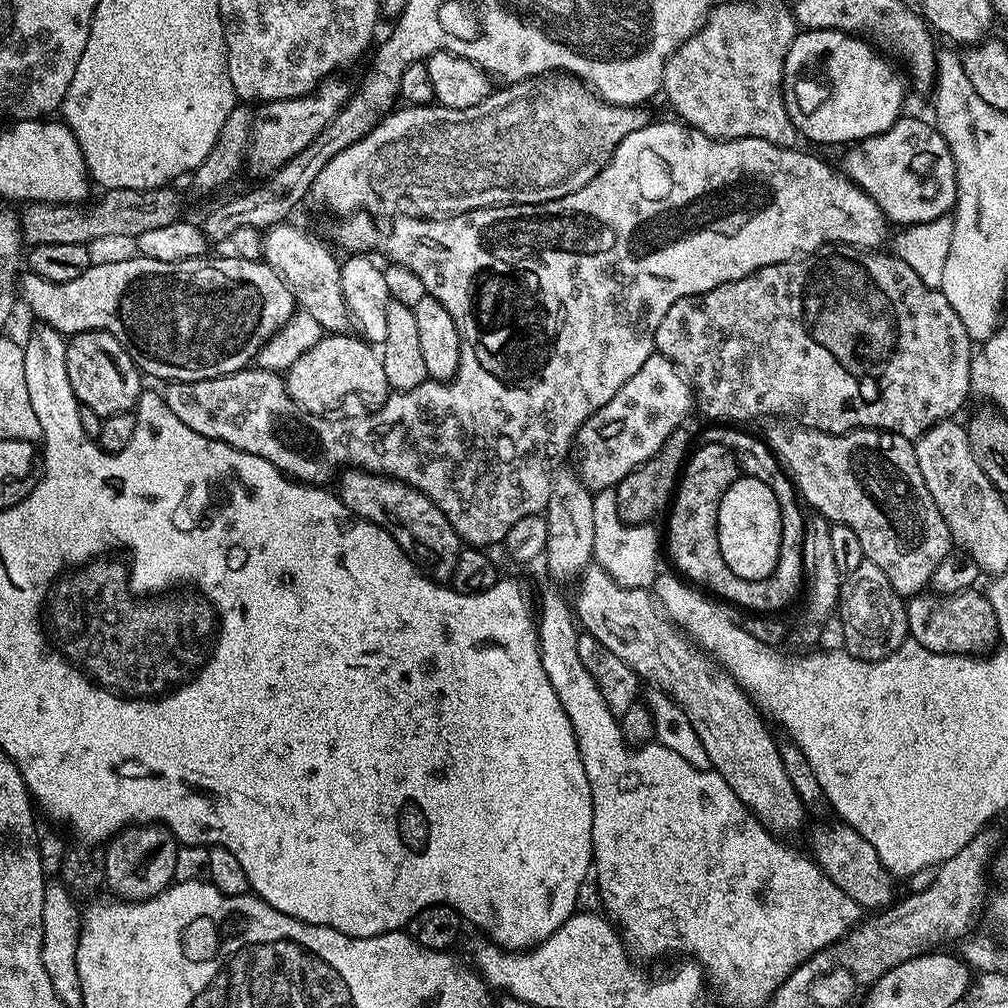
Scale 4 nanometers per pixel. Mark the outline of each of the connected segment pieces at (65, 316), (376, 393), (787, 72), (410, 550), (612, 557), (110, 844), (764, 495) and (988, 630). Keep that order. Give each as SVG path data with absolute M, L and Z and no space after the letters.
M139 254L133 260L112 260L109 264L93 263L74 282L50 282L41 276L24 274L18 280L18 292L24 302L30 306L35 319L42 324L49 324L58 334L71 338L80 332L108 332L118 342L128 340L120 332L120 320L116 320L116 300L124 292L124 284L148 268L156 268L156 260Z
M324 334L316 346L302 354L286 371L288 395L297 409L303 410L309 417L335 413L332 411L334 411L343 400L348 400L351 396L357 396L358 399L365 400L366 403L372 404L368 406L380 406L383 405L384 401L387 400L390 395L390 389L386 382L386 370L382 370L380 352L359 335L346 335L347 334Z
M818 28L815 30L804 30L797 35L796 40L790 46L790 50L786 54L786 62L784 63L784 90L786 93L786 99L788 101L788 113L790 118L794 122L797 133L801 137L804 136L808 140L813 140L816 144L844 144L849 142L859 142L870 138L871 136L877 136L882 134L886 130L890 130L890 126L894 126L894 122L899 120L902 115L902 109L900 107L904 104L904 84L906 88L906 80L896 73L896 68L887 60L884 56L879 56L870 45L856 34L849 34L847 32L837 32L830 28Z
M349 467L338 476L340 485L334 488L335 495L350 511L361 520L369 520L386 530L398 542L398 546L411 558L427 575L437 582L451 581L454 566L458 562L458 554L462 541L454 526L416 488L411 488L402 480L394 480L391 476L382 476L374 472L366 472L362 468Z
M613 489L595 493L594 502L594 550L595 563L627 588L651 589L656 583L662 556L662 536L655 532L652 524L627 524L620 516L618 498Z
M132 824L122 828L107 841L105 848L108 849L102 852L104 882L113 897L125 902L149 900L171 888L177 879L176 863L182 848L172 831L162 824Z
M745 474L737 475L733 484L722 494L717 516L717 538L720 547L720 556L725 560L726 566L741 578L762 579L776 570L780 561L780 543L782 542L782 518L779 512L778 498L774 492L760 482L757 477Z
M925 590L922 592L917 592L915 596L911 597L907 601L907 610L908 610L908 635L911 639L917 640L922 646L926 646L926 650L934 650L935 652L954 652L957 654L980 654L985 650L983 648L991 649L993 645L997 643L998 637L1000 635L1000 630L998 628L998 622L994 616L994 610L990 606L987 595L983 591L978 592L979 590L969 590L963 592L956 592L952 595L941 595L938 592L933 592L931 590Z

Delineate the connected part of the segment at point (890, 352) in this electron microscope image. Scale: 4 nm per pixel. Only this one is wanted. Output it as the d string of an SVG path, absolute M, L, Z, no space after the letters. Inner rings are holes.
M832 246L827 250L817 251L815 254L805 255L803 258L795 260L787 260L781 264L771 264L765 268L759 268L756 272L746 274L737 280L728 280L724 284L714 286L714 290L709 292L699 292L696 296L687 296L681 300L675 300L670 306L670 310L666 310L666 314L662 318L662 322L656 331L656 352L665 356L670 363L675 364L681 372L684 373L689 384L694 389L694 404L697 409L700 408L712 420L724 420L720 422L738 422L734 420L756 420L759 416L763 418L783 418L789 422L795 422L801 428L816 428L819 432L851 432L857 428L875 428L885 432L896 432L899 436L915 438L926 431L928 427L935 424L938 420L947 420L955 417L956 411L967 402L968 396L972 392L972 357L974 355L974 341L968 337L966 326L962 326L962 318L958 318L958 314L954 314L954 306L950 306L950 302L946 302L946 298L940 293L940 289L926 286L926 282L922 282L922 278L918 278L918 274L914 274L914 270L910 270L910 266L906 266L906 262L902 262L894 254L883 256L880 250L857 250L847 246Z

